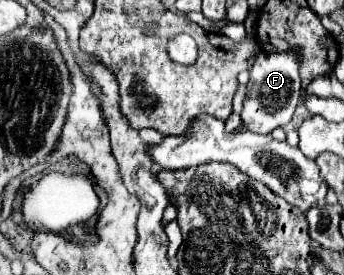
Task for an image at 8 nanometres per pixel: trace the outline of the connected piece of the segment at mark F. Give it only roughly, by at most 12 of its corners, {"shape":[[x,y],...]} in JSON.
{"shape":[[301,49],[257,55],[241,119],[265,135],[301,101]]}

